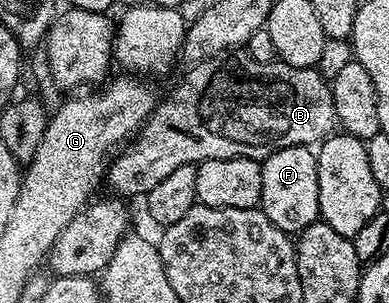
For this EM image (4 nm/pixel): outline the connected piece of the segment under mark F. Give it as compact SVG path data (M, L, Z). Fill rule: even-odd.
M308 146L285 147L264 157L261 164L261 199L259 205L263 214L276 225L282 233L297 235L309 227L319 216L319 188L317 187L316 154Z

